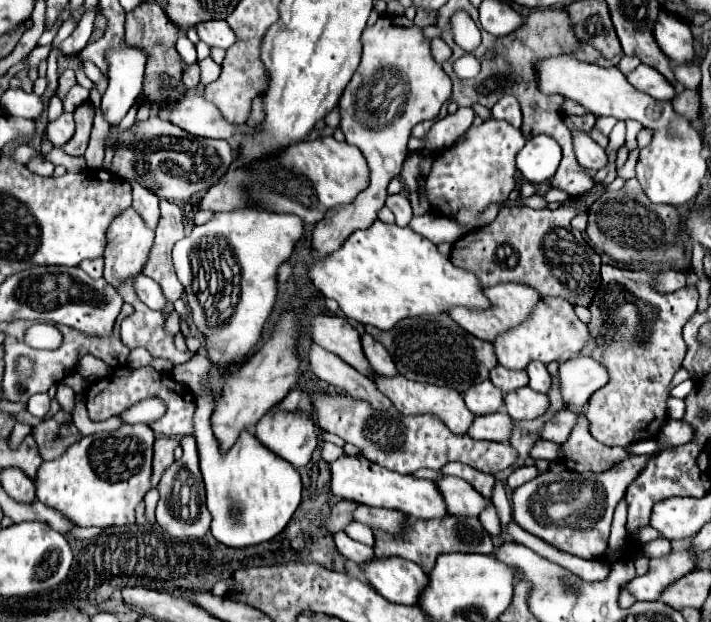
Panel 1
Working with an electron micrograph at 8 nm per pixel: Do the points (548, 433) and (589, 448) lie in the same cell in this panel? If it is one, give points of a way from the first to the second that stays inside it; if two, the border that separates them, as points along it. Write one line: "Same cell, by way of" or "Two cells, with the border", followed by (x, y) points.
Two cells, with the border (561, 446), (563, 443), (567, 442), (567, 439), (569, 439), (571, 431), (573, 430), (575, 423), (578, 421), (580, 414)

